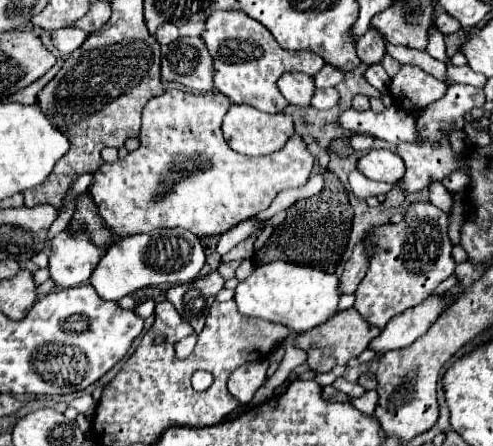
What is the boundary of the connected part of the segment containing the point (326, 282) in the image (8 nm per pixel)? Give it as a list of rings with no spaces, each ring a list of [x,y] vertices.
[[[273,261],[257,267],[235,289],[235,303],[241,315],[281,323],[293,333],[305,333],[331,319],[339,311],[339,299],[341,289],[337,275],[285,261]]]

